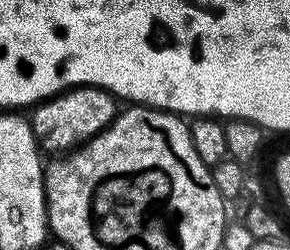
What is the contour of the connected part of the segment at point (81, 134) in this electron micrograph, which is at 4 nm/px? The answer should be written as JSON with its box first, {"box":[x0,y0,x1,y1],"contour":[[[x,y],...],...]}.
{"box":[30,86,117,156],"contour":[[[78,86],[36,103],[31,107],[30,121],[41,151],[52,154],[48,156],[60,156],[83,146],[95,134],[101,134],[116,119],[117,113],[117,99],[108,91],[100,86]]]}

